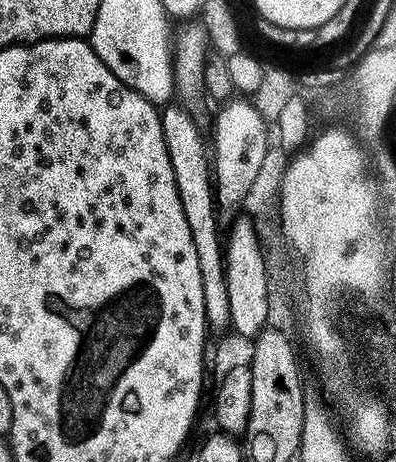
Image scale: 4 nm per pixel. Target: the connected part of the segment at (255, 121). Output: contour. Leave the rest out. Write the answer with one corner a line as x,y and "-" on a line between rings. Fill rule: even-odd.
236,97
224,103
218,111
214,123
214,143
212,142
214,192
219,220
228,223
241,210
250,187
262,169
270,138
267,120
253,102

